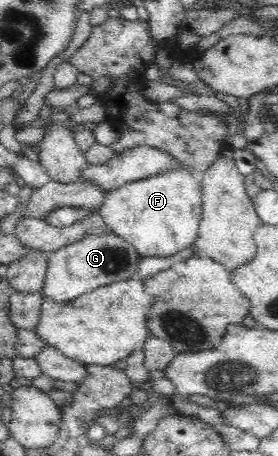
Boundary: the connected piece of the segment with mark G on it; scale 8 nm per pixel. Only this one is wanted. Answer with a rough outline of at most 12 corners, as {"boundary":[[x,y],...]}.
{"boundary":[[111,229],[50,252],[40,293],[68,302],[137,273]]}

